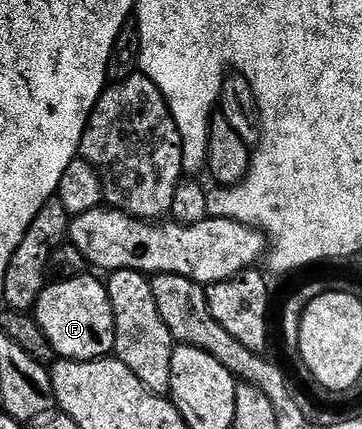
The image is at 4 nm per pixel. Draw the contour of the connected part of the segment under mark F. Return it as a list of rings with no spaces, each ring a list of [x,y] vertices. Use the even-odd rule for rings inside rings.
[[[81,273],[61,278],[60,283],[49,282],[38,297],[34,314],[42,333],[50,341],[60,359],[76,359],[86,363],[90,359],[111,356],[114,351],[114,313],[108,288],[95,279],[95,274]]]

